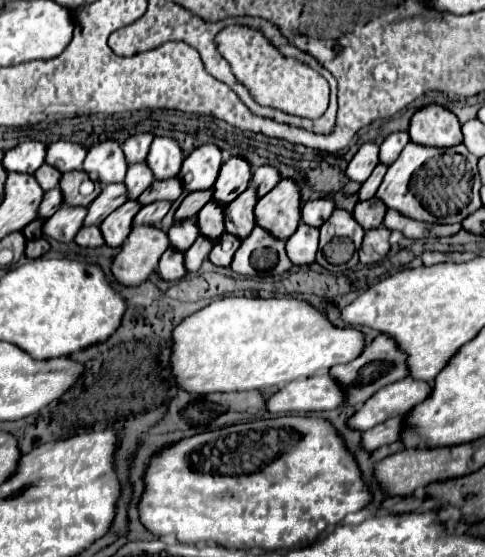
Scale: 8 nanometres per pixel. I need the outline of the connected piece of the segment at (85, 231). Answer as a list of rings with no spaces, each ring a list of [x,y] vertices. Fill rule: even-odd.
[[[83,227],[77,237],[75,237],[75,243],[79,247],[85,247],[85,249],[97,249],[103,245],[103,237],[99,233],[99,227]]]

